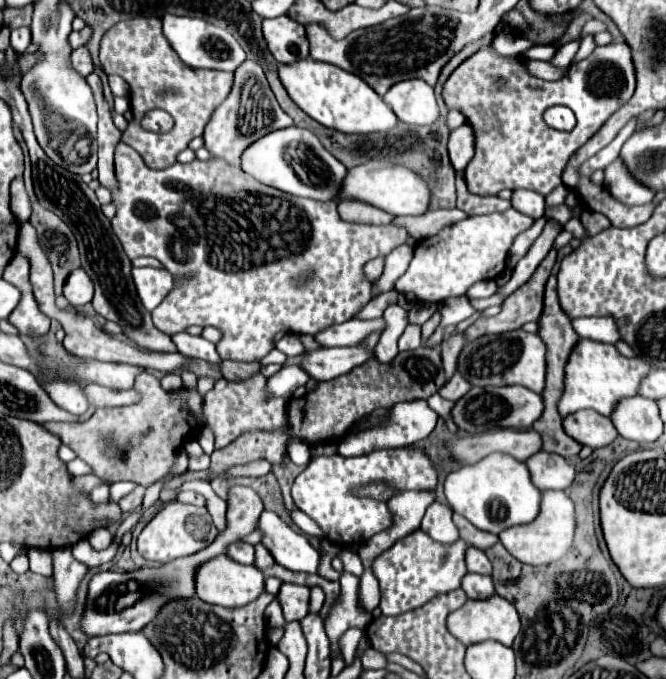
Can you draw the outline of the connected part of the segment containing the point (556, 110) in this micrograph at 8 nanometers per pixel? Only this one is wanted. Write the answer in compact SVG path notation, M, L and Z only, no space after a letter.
M551 107L543 113L543 119L549 127L553 129L563 129L569 131L575 127L575 115L569 107Z

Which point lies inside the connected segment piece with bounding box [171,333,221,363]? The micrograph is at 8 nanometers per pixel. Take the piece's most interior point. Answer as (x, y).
(191, 346)

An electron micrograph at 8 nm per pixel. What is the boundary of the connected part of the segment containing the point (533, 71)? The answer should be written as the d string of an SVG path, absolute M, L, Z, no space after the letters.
M527 61L527 73L531 77L539 77L545 81L557 81L565 75L565 71L557 71L557 69L553 69L553 65L549 65L545 61Z

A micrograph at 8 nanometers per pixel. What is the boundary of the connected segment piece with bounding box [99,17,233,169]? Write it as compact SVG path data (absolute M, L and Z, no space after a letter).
M135 17L135 19L119 21L115 27L111 27L107 31L107 35L103 35L99 59L101 59L101 67L103 67L103 71L107 75L119 75L129 83L129 89L131 89L129 99L131 99L131 111L133 111L133 119L135 121L143 119L143 115L147 111L151 111L151 109L163 109L175 119L173 129L167 131L167 133L151 133L151 131L145 131L141 127L127 127L123 131L123 139L121 141L127 143L129 147L133 147L151 169L165 169L165 167L173 165L175 157L189 145L189 141L203 133L203 129L205 129L211 113L215 111L215 107L219 107L223 103L223 99L227 99L227 95L231 93L233 73L187 67L177 57L177 53L171 49L169 41L165 39L159 17Z

